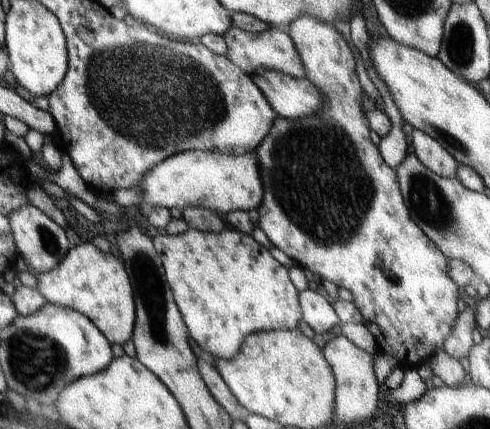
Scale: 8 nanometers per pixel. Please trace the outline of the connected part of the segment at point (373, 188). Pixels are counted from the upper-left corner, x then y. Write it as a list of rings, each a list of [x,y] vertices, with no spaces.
[[[312,16],[295,18],[289,24],[286,32],[294,41],[294,46],[298,51],[299,57],[302,59],[302,66],[304,66],[304,72],[306,72],[306,80],[310,80],[310,82],[318,88],[318,92],[320,92],[320,96],[322,96],[322,100],[324,100],[324,106],[322,106],[322,110],[318,110],[318,114],[310,114],[310,116],[306,116],[306,118],[294,120],[294,126],[292,126],[292,128],[296,128],[296,130],[286,128],[287,119],[276,115],[268,133],[262,138],[260,146],[254,150],[253,153],[258,156],[258,170],[260,170],[260,178],[262,179],[262,186],[264,186],[262,204],[257,208],[259,220],[255,225],[266,234],[268,240],[270,240],[274,247],[276,246],[276,248],[283,250],[284,254],[292,258],[300,267],[321,278],[326,278],[326,280],[330,280],[330,282],[334,282],[338,288],[345,288],[351,293],[352,304],[358,308],[358,312],[362,317],[362,324],[364,324],[374,336],[377,352],[388,354],[388,356],[396,360],[402,368],[418,367],[431,356],[434,356],[438,350],[444,348],[446,336],[450,336],[450,332],[454,330],[452,326],[454,326],[454,322],[456,322],[456,318],[458,318],[457,302],[462,296],[462,291],[458,289],[456,282],[450,280],[450,276],[448,275],[448,260],[446,256],[442,254],[442,250],[438,250],[438,246],[416,226],[413,218],[410,218],[410,211],[406,208],[405,200],[402,198],[396,171],[382,160],[382,155],[378,147],[374,145],[370,139],[370,130],[367,126],[365,114],[363,113],[363,90],[358,81],[358,75],[356,74],[356,58],[354,58],[354,52],[352,52],[350,44],[348,44],[344,36],[336,30],[335,24],[326,24],[317,18],[312,18]]]

